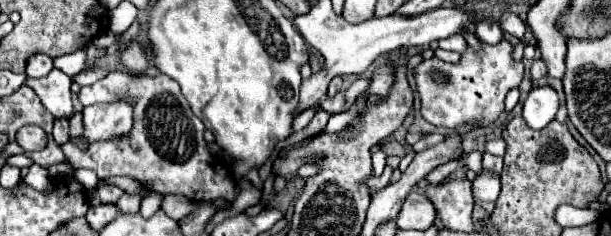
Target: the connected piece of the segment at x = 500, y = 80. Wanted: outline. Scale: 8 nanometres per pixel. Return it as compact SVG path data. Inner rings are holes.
M501 40L497 46L483 44L479 50L467 46L467 50L463 52L457 64L447 64L439 58L423 60L415 68L415 80L417 80L417 90L421 96L421 116L429 124L455 128L475 118L481 122L481 126L489 126L505 110L507 92L521 84L523 62L513 60L513 46L507 40ZM433 70L441 70L443 74L447 74L449 80L441 84L435 82L431 78Z

